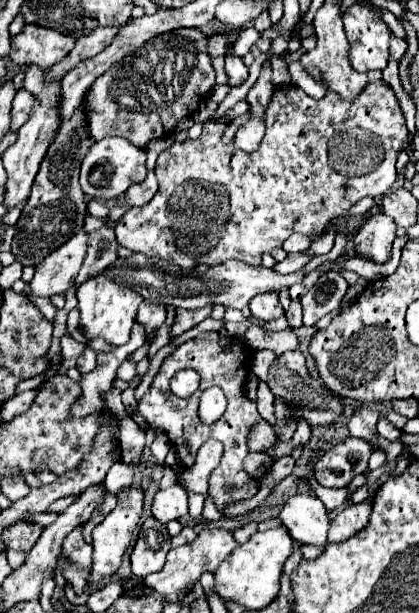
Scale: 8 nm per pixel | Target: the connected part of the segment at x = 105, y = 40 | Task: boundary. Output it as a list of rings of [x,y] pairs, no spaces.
[[[99,26],[99,28],[95,28],[91,34],[79,38],[77,46],[67,54],[67,58],[63,62],[55,64],[53,68],[49,68],[47,74],[51,74],[53,78],[59,78],[59,74],[65,74],[69,68],[77,66],[79,60],[85,60],[85,58],[91,58],[91,56],[103,52],[111,44],[111,40],[121,32],[121,28],[123,26],[107,26],[107,28]]]

